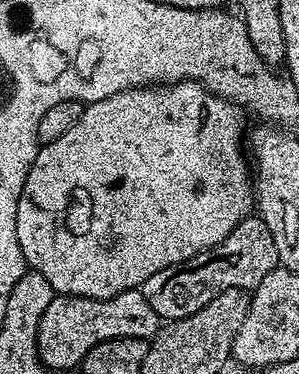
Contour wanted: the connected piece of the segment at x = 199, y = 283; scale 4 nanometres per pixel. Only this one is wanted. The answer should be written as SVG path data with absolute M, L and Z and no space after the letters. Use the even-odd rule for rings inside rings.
M248 216L239 226L232 228L218 244L178 266L160 268L160 272L144 280L140 289L144 300L152 304L152 312L156 312L159 319L173 320L192 316L192 312L200 312L200 308L204 308L208 300L228 288L253 291L260 284L260 280L264 280L264 276L268 276L268 272L272 272L277 266L277 254L271 233L258 216Z

